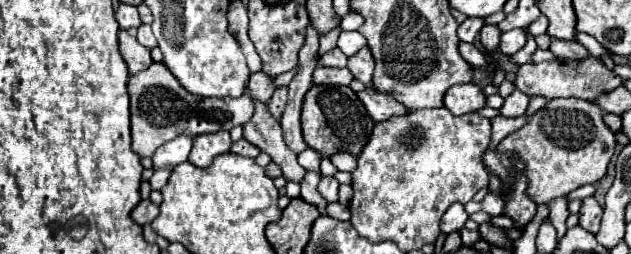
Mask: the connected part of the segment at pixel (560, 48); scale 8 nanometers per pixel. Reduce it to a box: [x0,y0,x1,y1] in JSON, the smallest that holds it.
[549,39,589,59]

